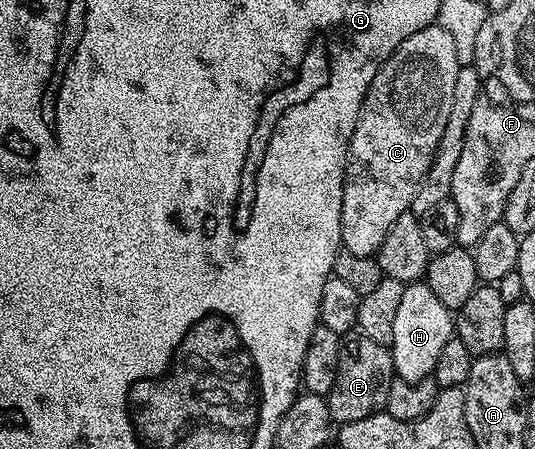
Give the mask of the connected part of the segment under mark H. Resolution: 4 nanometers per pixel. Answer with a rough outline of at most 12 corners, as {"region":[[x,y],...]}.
{"region":[[424,281],[395,315],[396,377],[430,377],[455,318]]}

